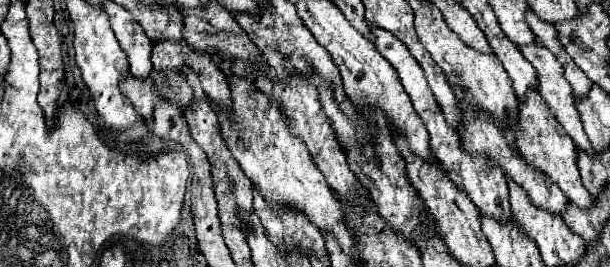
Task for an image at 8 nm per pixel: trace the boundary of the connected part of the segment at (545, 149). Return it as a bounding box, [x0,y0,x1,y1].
[516,91,594,209]

